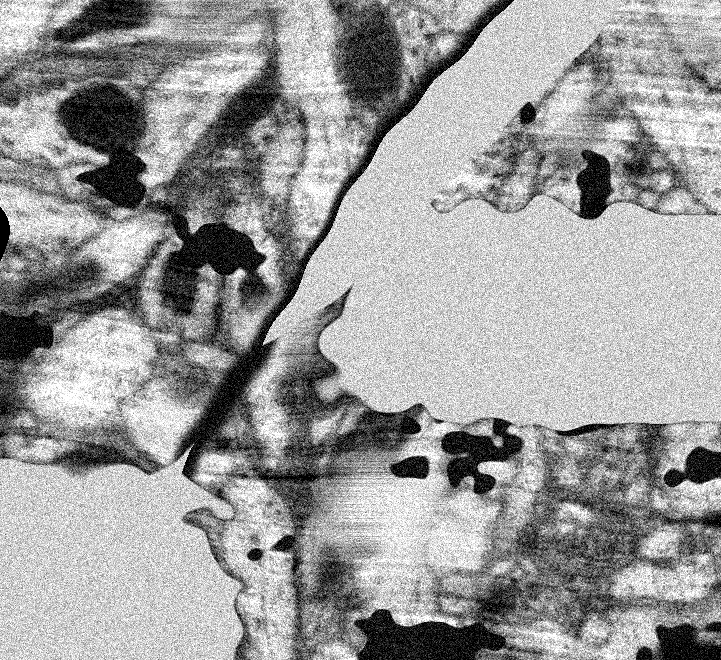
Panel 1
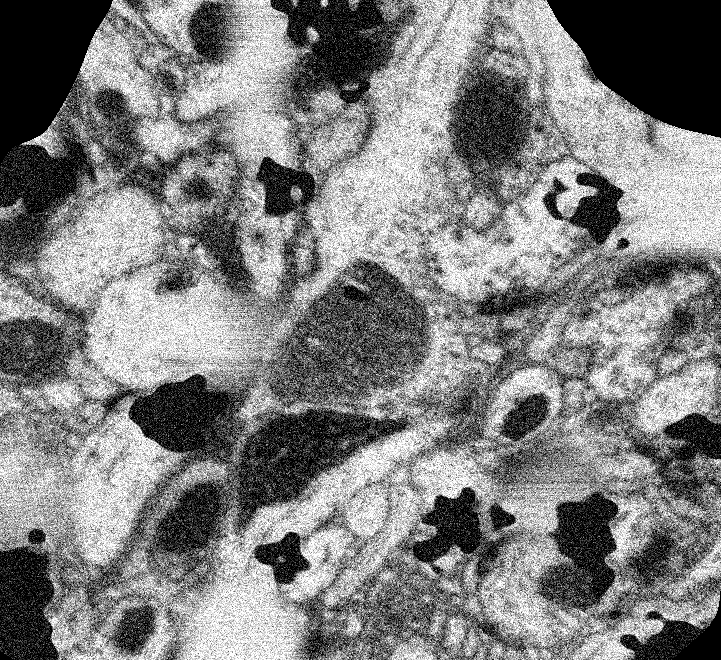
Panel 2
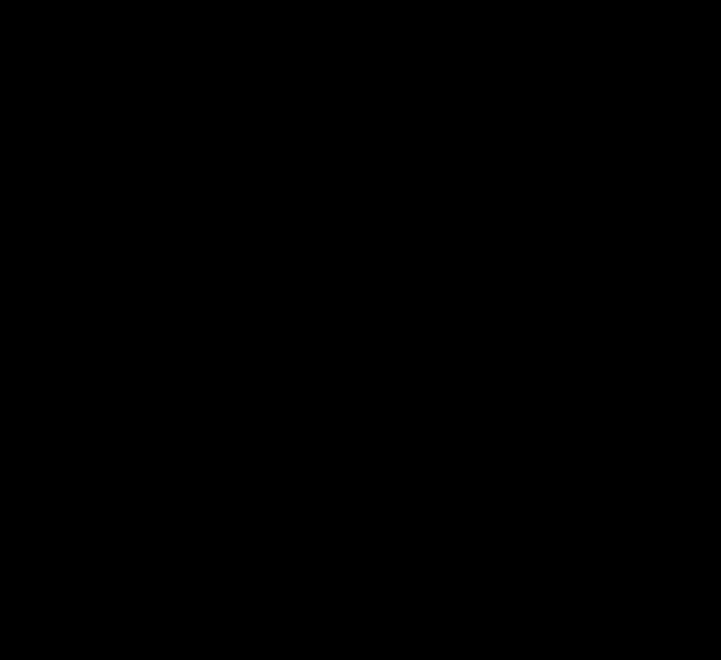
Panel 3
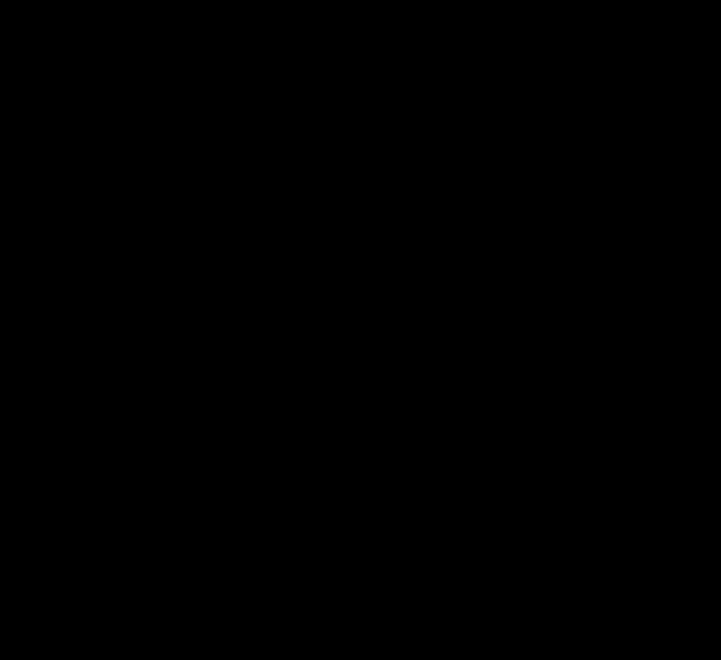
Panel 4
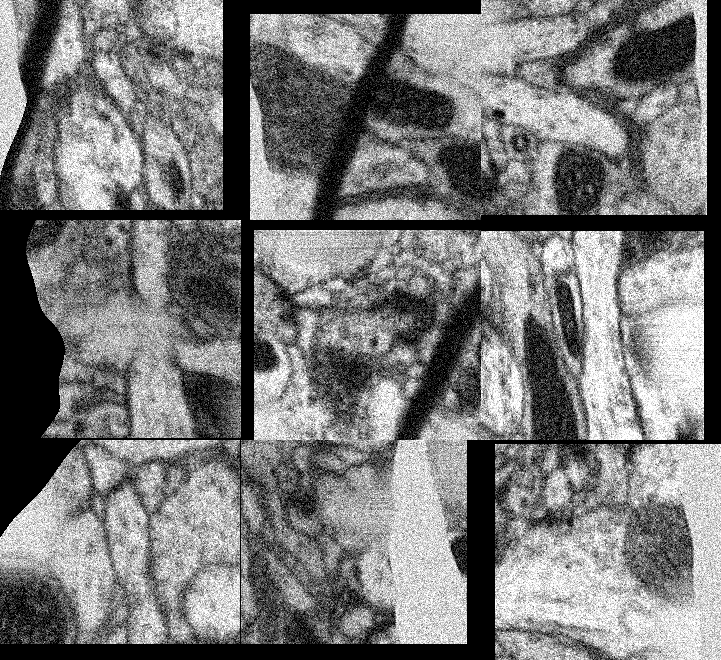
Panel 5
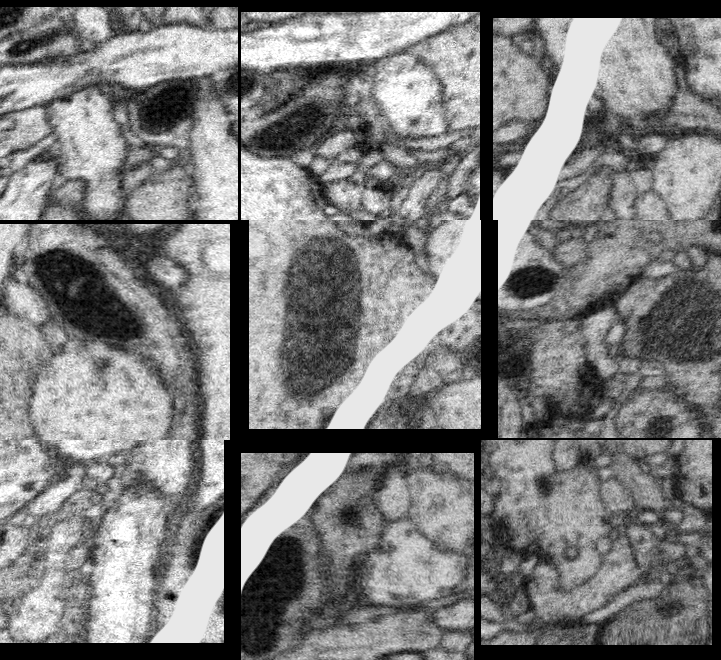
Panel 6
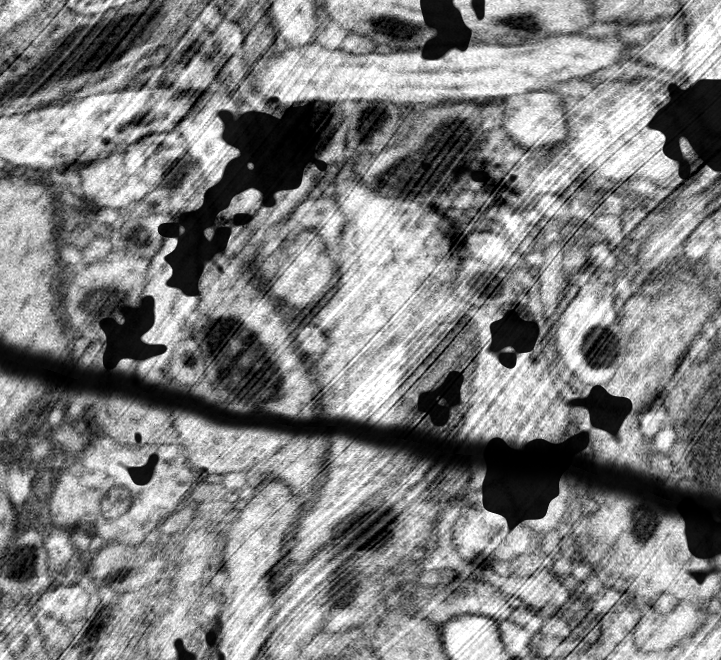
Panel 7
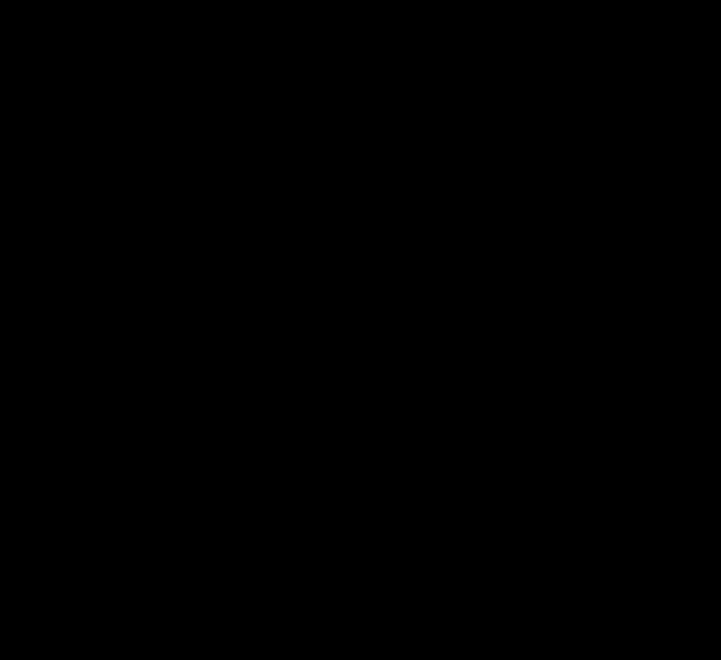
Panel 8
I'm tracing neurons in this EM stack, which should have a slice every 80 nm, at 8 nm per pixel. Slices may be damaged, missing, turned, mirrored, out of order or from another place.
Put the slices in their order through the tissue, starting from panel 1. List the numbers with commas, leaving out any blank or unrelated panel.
1, 2, 5, 6, 7

